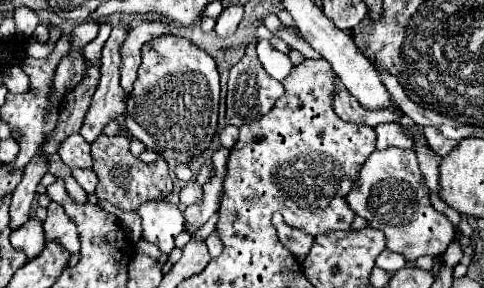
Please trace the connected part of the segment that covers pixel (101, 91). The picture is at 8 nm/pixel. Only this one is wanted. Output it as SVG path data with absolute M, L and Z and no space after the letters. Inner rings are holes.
M117 25L107 39L103 53L101 53L101 79L97 91L91 99L91 107L87 119L79 133L87 141L93 143L105 129L109 121L121 117L125 113L125 91L119 85L119 65L121 65L121 43L125 35L129 35L129 27Z

